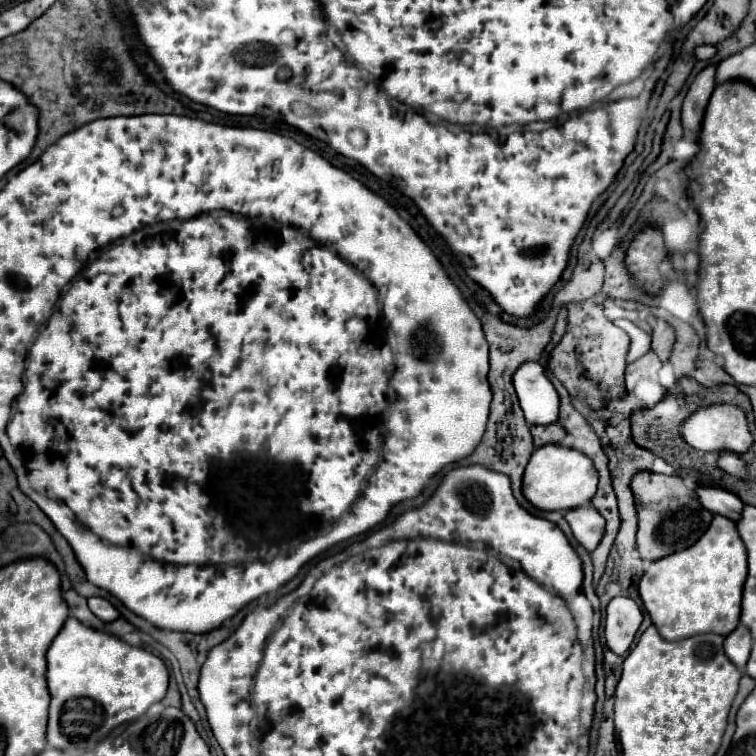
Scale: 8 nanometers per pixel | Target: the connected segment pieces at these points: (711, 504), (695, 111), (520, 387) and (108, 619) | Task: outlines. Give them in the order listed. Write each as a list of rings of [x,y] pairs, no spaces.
[[[704,485],[694,487],[694,491],[698,495],[700,505],[710,509],[712,513],[724,515],[724,517],[734,519],[734,521],[738,521],[738,517],[742,515],[744,503],[734,493],[718,489],[718,487],[704,487]]]
[[[708,65],[696,75],[696,79],[692,81],[692,85],[684,97],[682,125],[688,127],[694,133],[694,137],[698,137],[698,133],[700,133],[704,109],[708,105],[708,99],[710,99],[714,87],[716,87],[716,65]]]
[[[538,361],[522,363],[512,375],[512,385],[528,425],[548,425],[558,421],[558,393]]]
[[[90,597],[88,599],[88,607],[104,623],[112,623],[112,621],[116,621],[120,617],[120,613],[106,599],[102,599],[102,597]]]

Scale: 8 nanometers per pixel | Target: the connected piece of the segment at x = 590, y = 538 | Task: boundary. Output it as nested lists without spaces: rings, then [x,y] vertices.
[[[588,505],[588,507],[578,507],[578,509],[566,511],[564,519],[568,521],[568,525],[574,533],[574,539],[588,553],[592,553],[594,547],[598,547],[598,541],[602,539],[604,525],[606,525],[606,521],[602,521],[600,513]]]

